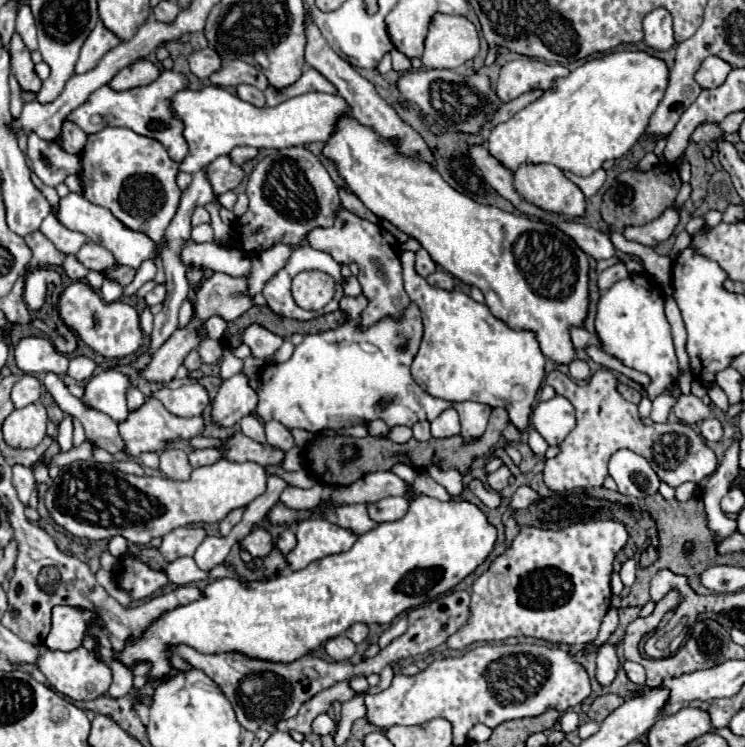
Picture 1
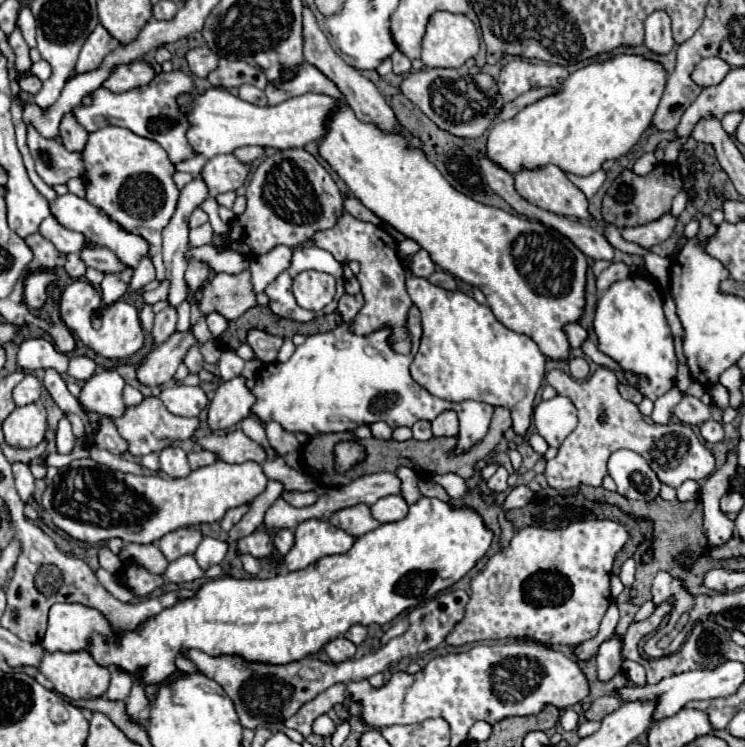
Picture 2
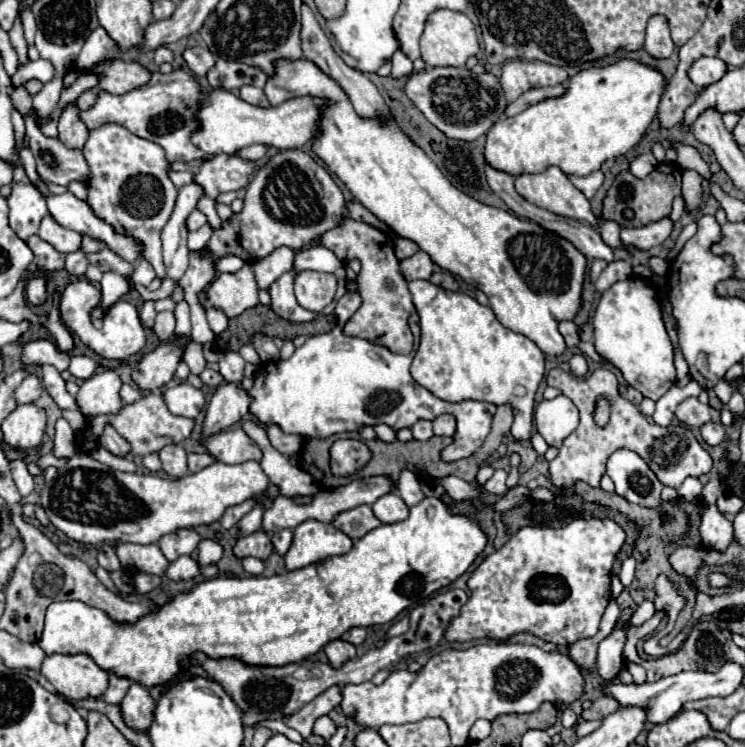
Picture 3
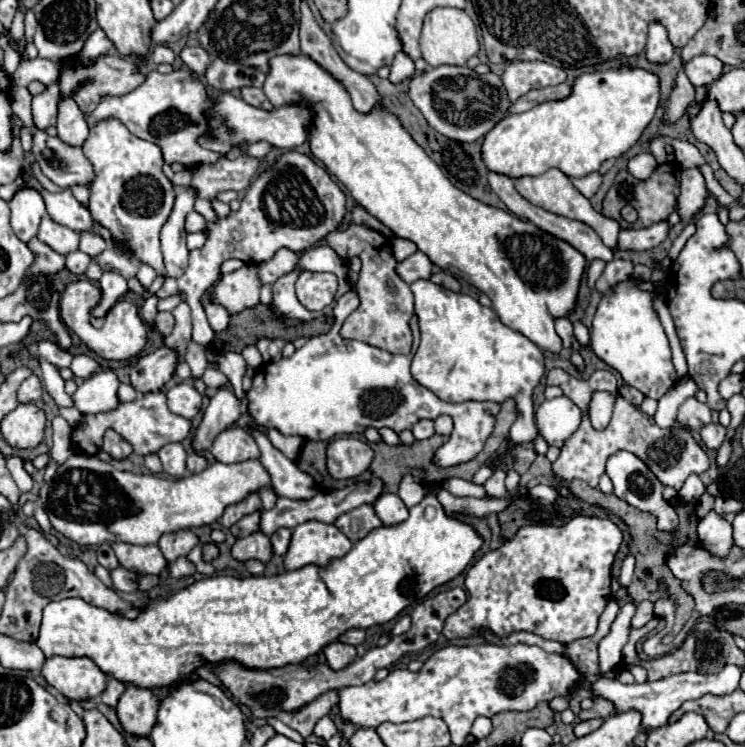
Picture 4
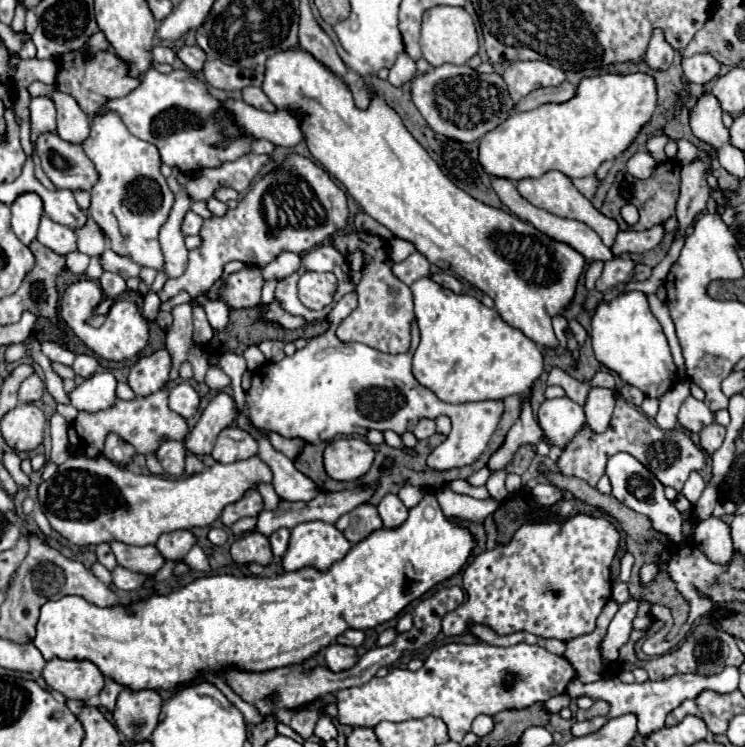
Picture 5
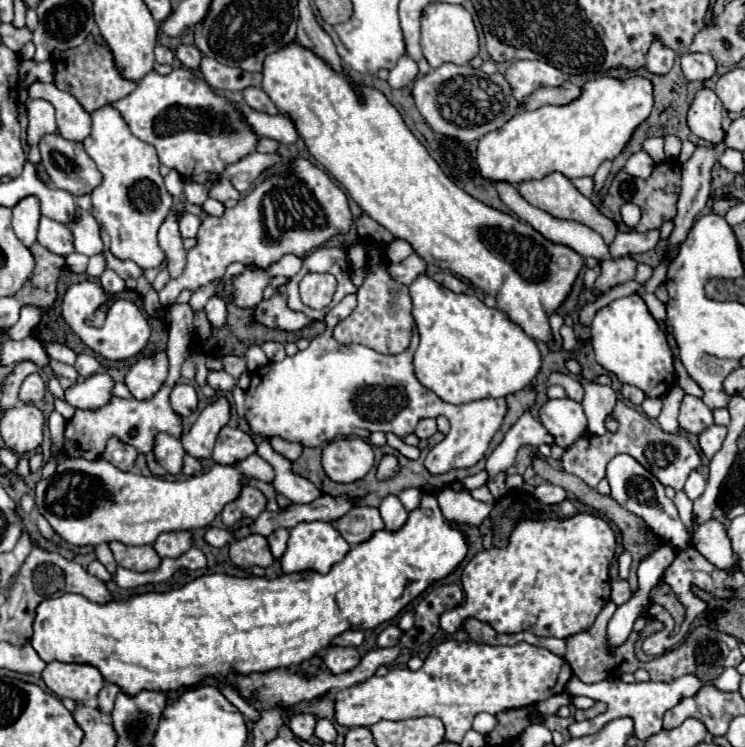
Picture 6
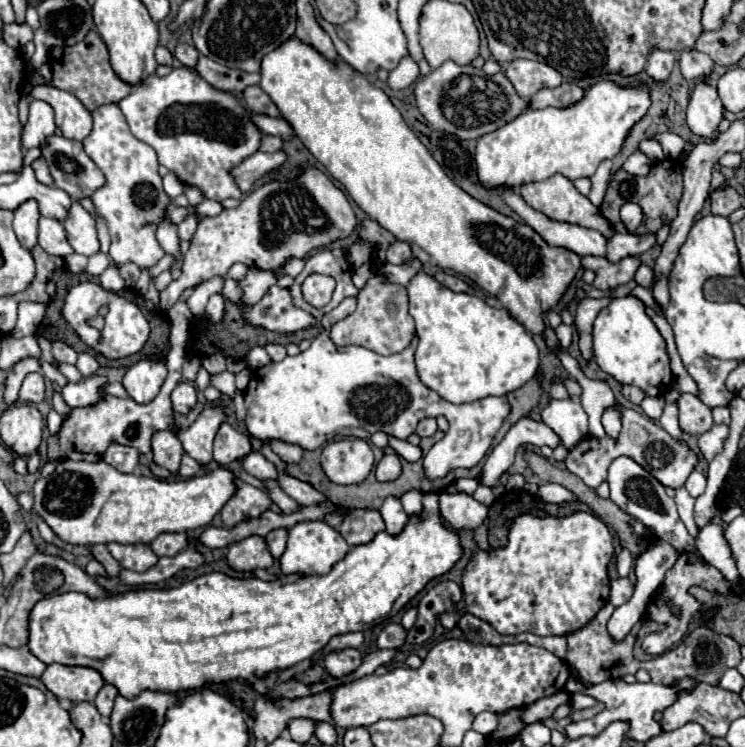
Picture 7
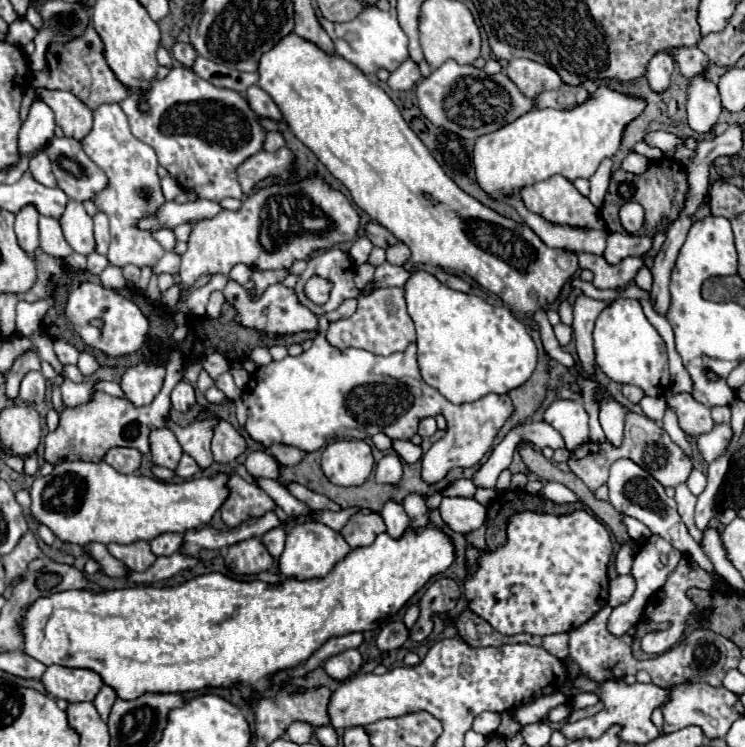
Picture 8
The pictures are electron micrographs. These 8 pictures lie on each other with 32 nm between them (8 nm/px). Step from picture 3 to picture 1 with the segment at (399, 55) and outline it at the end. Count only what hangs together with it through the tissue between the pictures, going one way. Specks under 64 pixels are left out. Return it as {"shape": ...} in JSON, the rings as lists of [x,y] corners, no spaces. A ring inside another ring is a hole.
{"shape":[[[392,50],[390,54],[392,54],[392,66],[394,66],[394,70],[398,70],[398,72],[410,70],[410,58],[406,58],[406,56],[404,56],[402,52],[398,52],[398,50]]]}

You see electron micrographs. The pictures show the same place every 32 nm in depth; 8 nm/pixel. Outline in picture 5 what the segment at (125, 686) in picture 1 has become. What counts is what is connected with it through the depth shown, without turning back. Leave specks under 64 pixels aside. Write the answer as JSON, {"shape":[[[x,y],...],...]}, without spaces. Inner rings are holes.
{"shape":[[[108,678],[104,690],[100,692],[100,704],[106,706],[108,710],[112,710],[112,708],[116,706],[116,698],[118,698],[118,694],[120,694],[122,690],[124,690],[122,684],[118,684],[118,682],[114,682],[112,678]]]}

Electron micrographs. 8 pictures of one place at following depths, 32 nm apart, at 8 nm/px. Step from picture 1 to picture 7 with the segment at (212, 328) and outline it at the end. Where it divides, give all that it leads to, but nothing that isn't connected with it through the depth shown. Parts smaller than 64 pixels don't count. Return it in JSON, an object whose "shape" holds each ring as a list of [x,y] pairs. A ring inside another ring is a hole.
{"shape":[[[222,294],[210,296],[208,306],[206,306],[206,318],[214,324],[218,324],[224,318],[224,296]]]}

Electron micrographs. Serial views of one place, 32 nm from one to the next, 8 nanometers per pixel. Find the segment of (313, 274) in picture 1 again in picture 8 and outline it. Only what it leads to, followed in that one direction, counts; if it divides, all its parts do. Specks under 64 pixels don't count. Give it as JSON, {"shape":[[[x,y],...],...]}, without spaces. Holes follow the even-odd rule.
{"shape":[[[312,276],[306,286],[304,286],[304,294],[314,302],[314,304],[324,304],[328,302],[328,296],[330,296],[330,290],[332,290],[332,282],[320,278],[320,276]]]}

